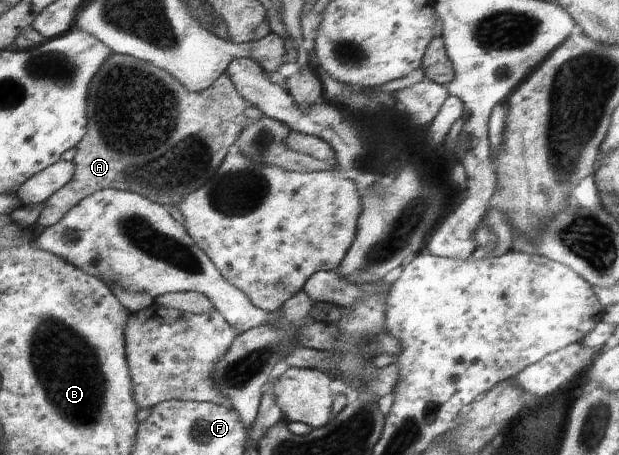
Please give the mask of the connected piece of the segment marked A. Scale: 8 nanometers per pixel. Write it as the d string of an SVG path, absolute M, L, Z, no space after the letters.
M112 53L100 71L91 78L87 109L89 131L76 145L77 153L73 159L75 171L71 181L51 195L38 217L37 225L43 229L56 224L91 192L105 188L135 192L165 209L179 207L187 194L203 188L215 175L229 147L250 121L247 111L254 106L242 98L227 71L210 88L190 92L155 65L119 55Z

